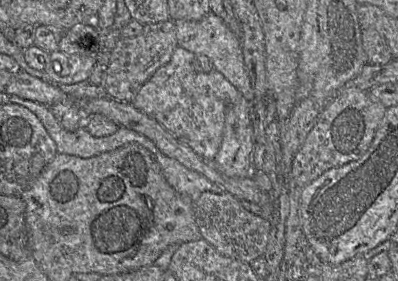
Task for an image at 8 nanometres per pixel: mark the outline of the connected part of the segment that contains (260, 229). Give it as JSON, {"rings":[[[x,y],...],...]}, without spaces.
{"rings":[[[203,192],[194,201],[194,217],[202,239],[221,255],[246,263],[264,255],[270,236],[270,221],[246,210],[232,194]]]}

